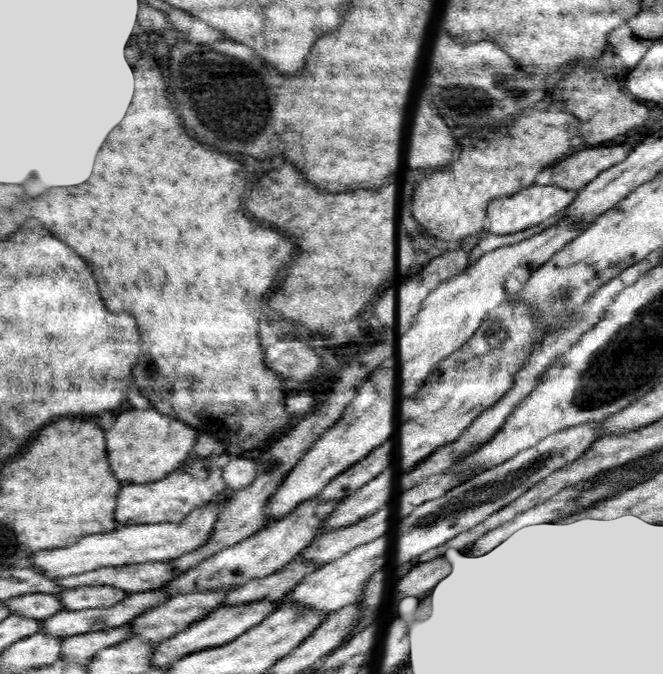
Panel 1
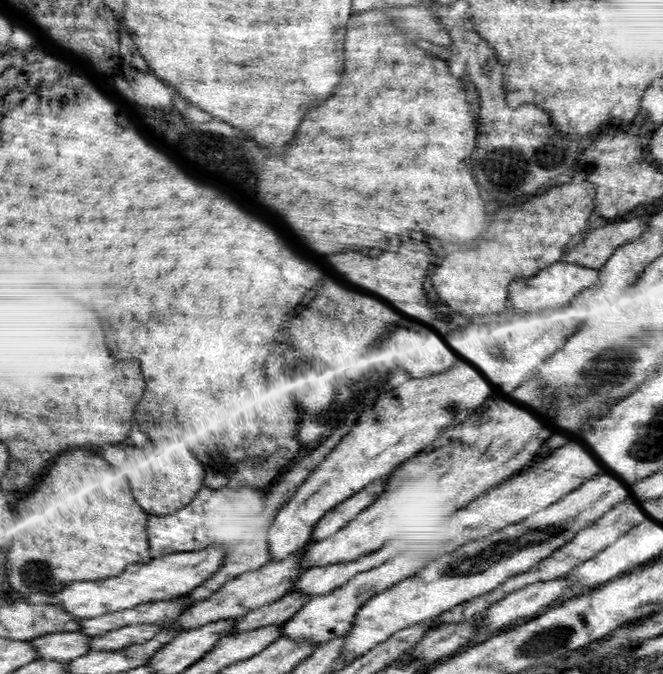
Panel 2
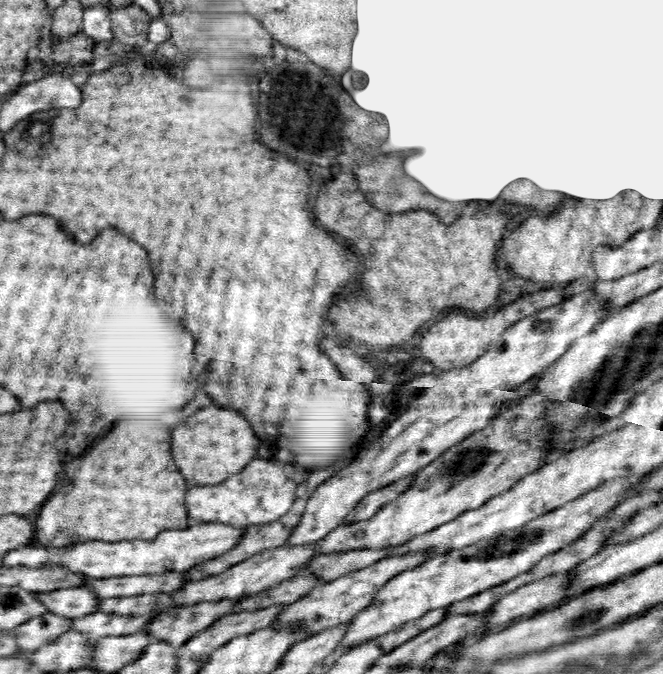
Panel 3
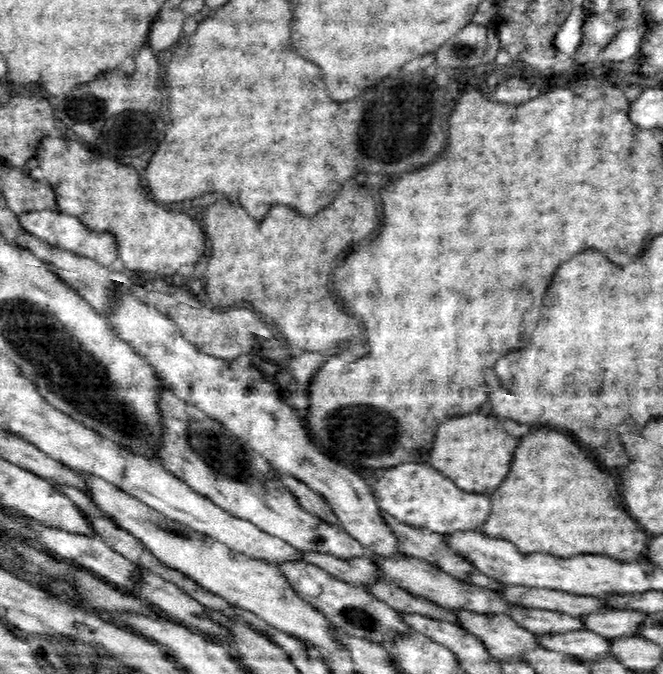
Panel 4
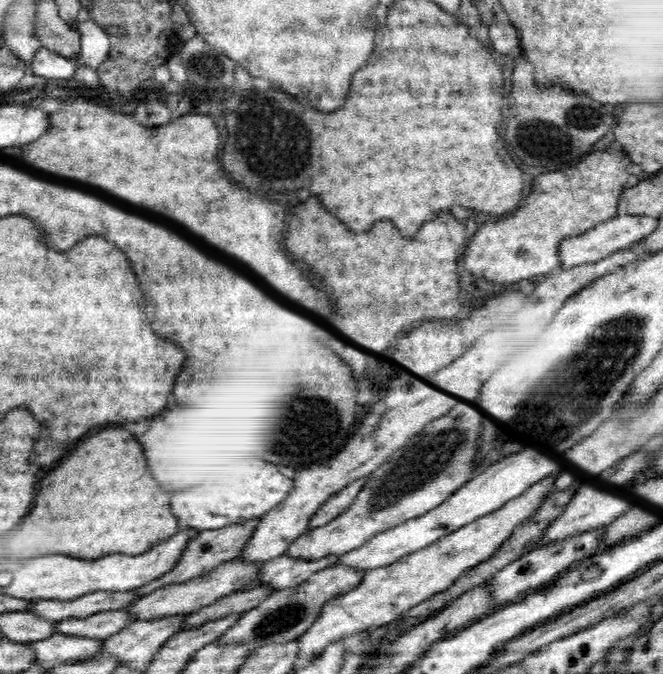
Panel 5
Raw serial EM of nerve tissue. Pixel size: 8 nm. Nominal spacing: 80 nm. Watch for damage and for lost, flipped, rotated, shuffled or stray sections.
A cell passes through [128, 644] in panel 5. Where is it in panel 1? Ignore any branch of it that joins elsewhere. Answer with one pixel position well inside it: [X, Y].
[165, 622]

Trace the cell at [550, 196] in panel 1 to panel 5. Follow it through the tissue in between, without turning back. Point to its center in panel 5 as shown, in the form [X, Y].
[608, 237]

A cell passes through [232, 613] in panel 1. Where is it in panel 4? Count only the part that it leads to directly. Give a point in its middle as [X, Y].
[479, 665]

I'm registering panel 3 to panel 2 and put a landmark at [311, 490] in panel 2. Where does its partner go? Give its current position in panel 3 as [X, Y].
[361, 467]

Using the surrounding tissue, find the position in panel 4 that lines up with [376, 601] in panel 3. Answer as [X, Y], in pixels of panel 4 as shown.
[287, 591]

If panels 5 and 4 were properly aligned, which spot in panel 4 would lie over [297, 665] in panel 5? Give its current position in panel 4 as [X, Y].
[359, 671]

